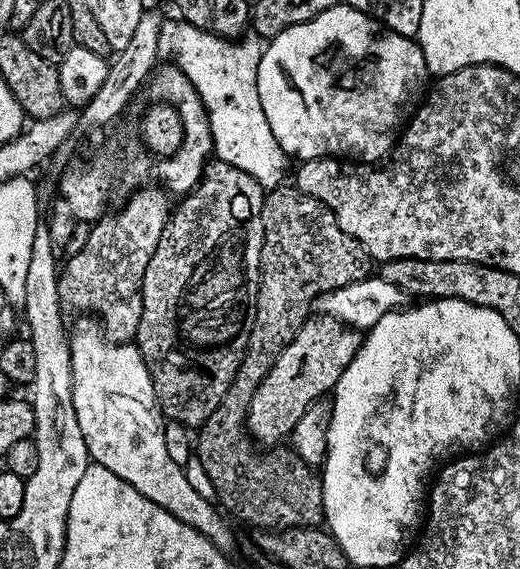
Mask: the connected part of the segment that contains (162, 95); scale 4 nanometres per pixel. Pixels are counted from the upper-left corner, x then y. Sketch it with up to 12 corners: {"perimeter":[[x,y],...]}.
{"perimeter":[[178,67],[148,81],[154,102],[177,107],[183,144],[157,161],[167,193],[191,192],[214,150],[200,94]]}

